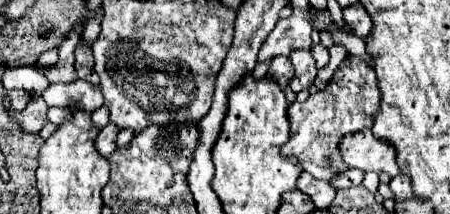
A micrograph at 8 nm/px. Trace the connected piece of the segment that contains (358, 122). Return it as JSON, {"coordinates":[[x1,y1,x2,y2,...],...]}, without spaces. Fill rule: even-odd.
{"coordinates":[[347,56,339,64,337,72,333,74,325,90,311,94,305,102,293,102,289,106,287,114,291,124,291,136,287,144,281,146,281,156,295,158,299,166,305,172,309,172,313,178,331,182,331,178,347,170,347,168,333,168,341,164,341,152,339,152,341,138,345,134,371,128,373,116,379,110,379,102,381,102,381,92,377,88,375,70,367,66,361,58]]}

